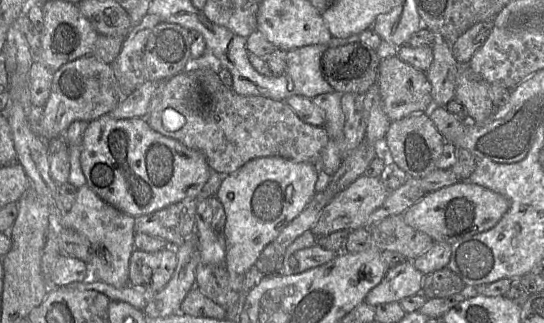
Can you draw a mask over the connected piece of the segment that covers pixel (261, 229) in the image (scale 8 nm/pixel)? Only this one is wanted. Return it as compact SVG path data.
M258 157L224 175L216 197L226 214L225 261L229 273L244 275L267 244L297 217L315 196L319 167L282 157Z

